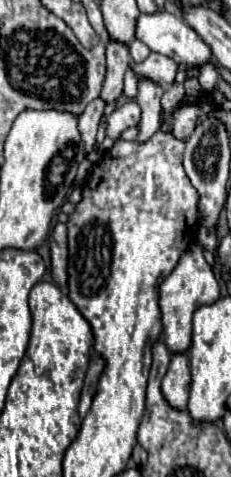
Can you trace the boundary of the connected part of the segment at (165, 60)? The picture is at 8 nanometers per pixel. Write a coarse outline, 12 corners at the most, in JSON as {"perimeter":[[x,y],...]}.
{"perimeter":[[151,52],[141,64],[131,64],[137,78],[171,86],[179,64]]}

